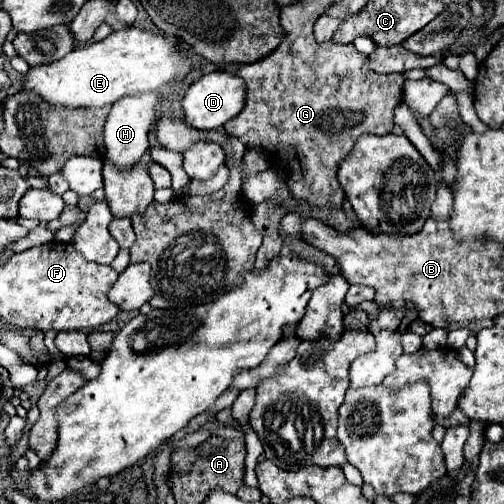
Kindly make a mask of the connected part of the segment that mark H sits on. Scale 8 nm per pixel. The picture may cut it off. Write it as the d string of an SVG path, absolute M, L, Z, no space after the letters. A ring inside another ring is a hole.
M153 90L121 98L119 102L113 104L109 118L105 122L105 148L107 148L105 158L111 164L115 164L121 170L127 170L143 156L143 152L149 150L149 130L157 120L157 104L159 94Z

